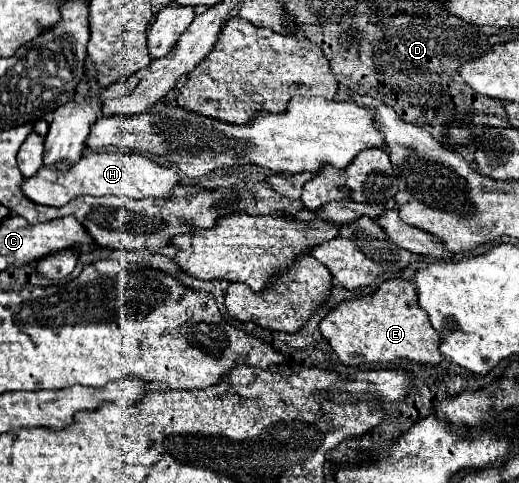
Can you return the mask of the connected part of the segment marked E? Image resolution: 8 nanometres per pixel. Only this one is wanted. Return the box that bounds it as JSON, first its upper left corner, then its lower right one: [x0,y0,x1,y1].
[319,279,443,367]

